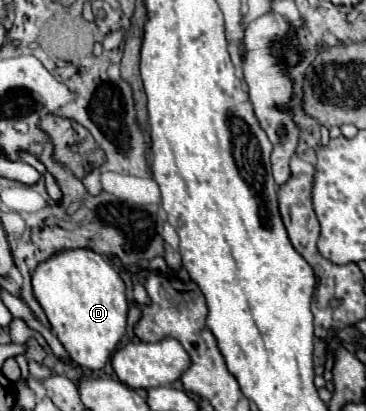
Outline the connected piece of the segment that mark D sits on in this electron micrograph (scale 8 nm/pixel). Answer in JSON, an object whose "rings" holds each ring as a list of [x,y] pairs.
{"rings":[[[90,248],[56,252],[56,256],[38,264],[32,274],[32,290],[70,358],[84,368],[100,370],[126,332],[130,304],[126,284],[112,262]]]}

